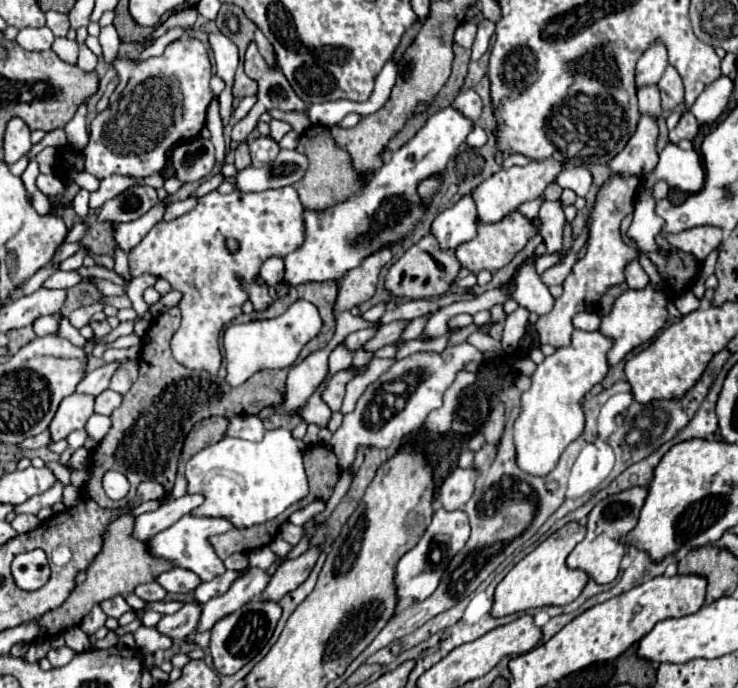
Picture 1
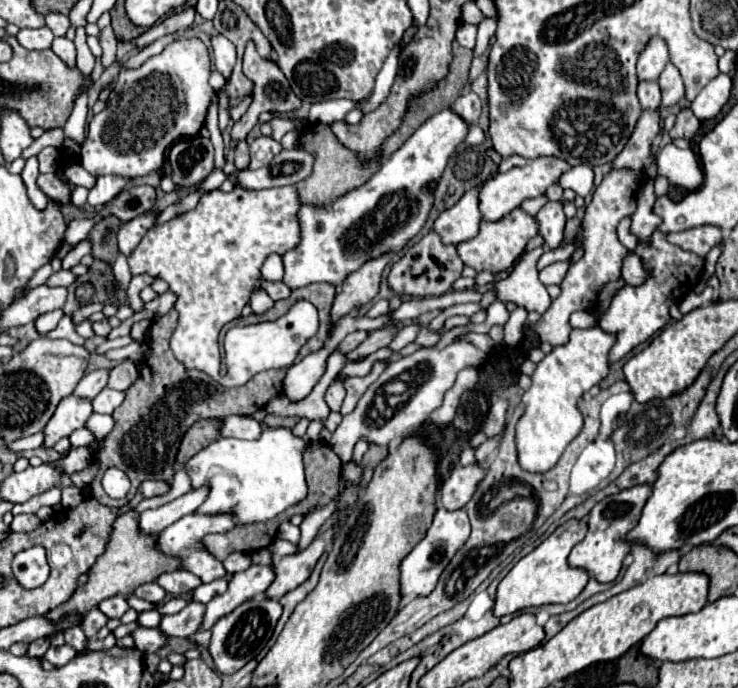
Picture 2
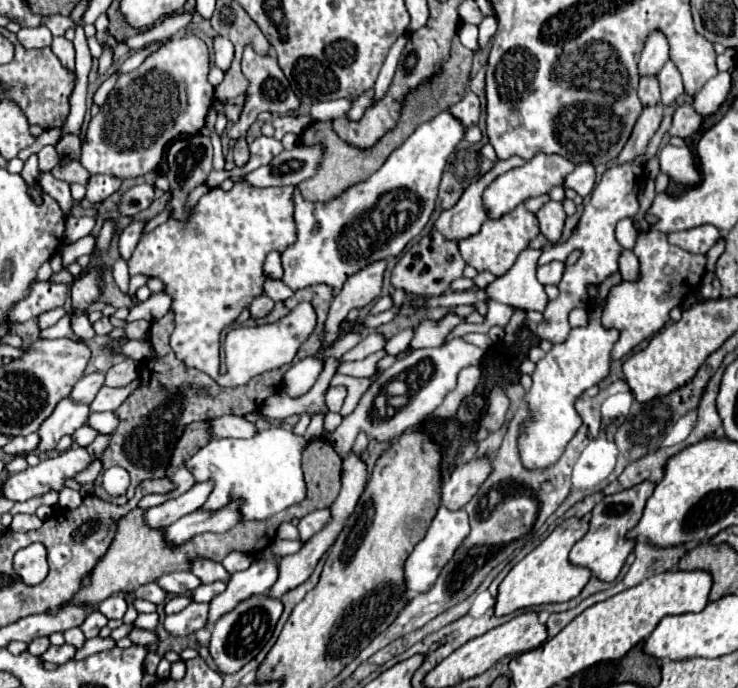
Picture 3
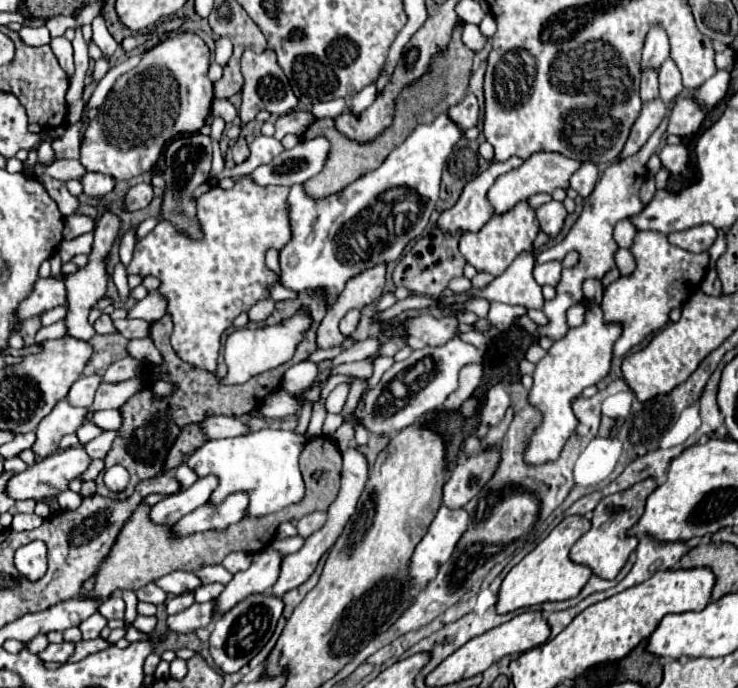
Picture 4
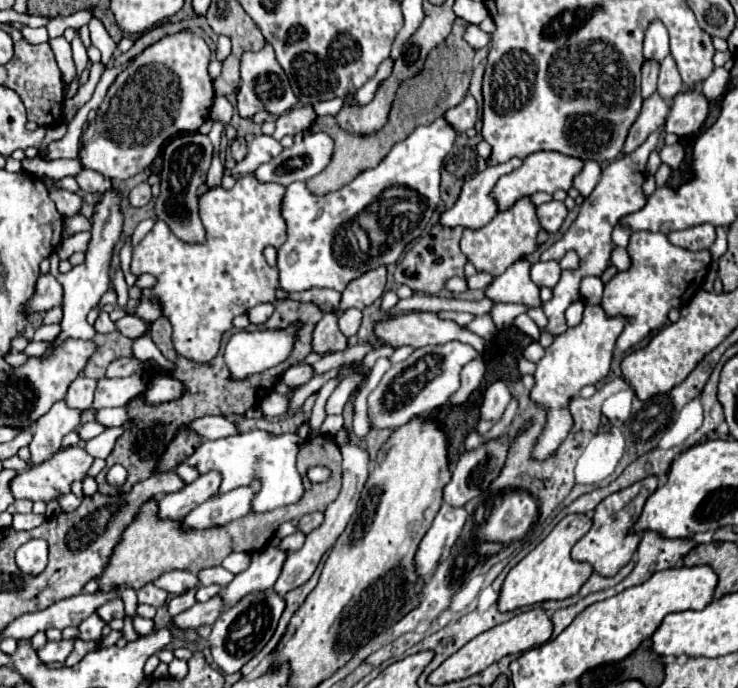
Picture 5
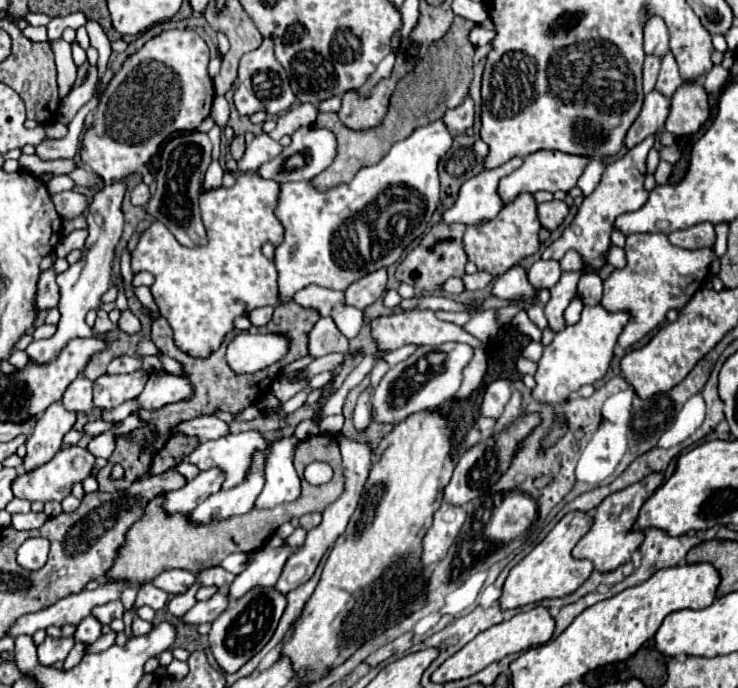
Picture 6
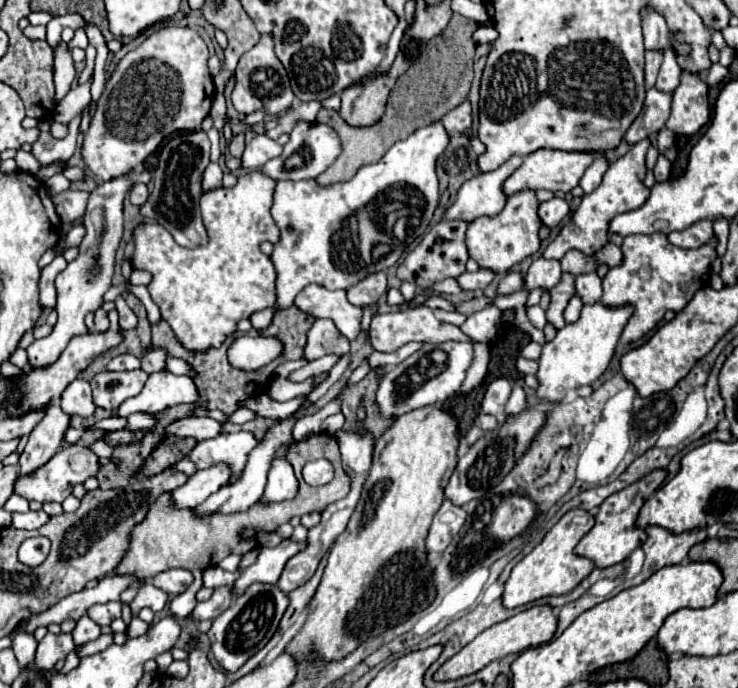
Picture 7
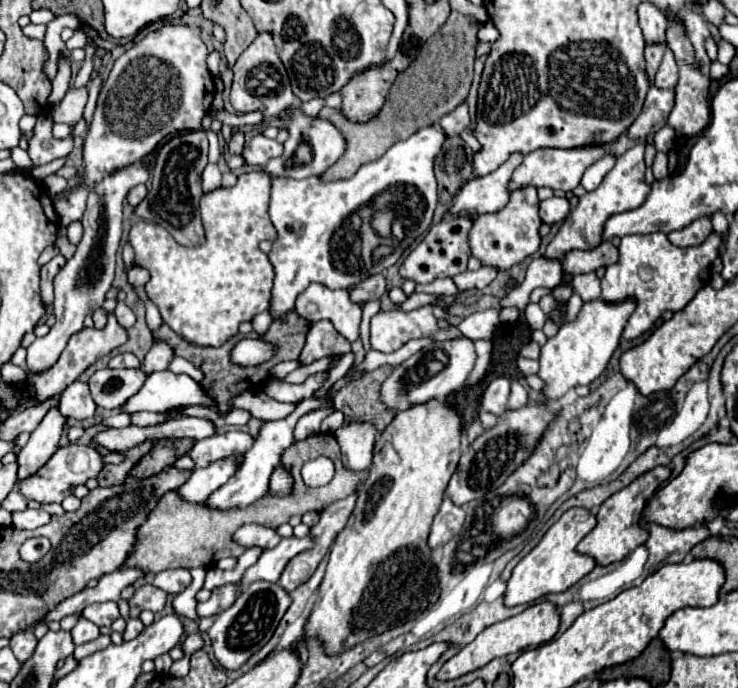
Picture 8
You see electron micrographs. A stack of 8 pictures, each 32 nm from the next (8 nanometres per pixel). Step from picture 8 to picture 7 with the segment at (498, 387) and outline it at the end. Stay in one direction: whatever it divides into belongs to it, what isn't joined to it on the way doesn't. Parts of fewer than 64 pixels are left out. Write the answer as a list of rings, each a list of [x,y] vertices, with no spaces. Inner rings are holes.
[[[496,378],[488,384],[484,400],[482,400],[482,410],[486,414],[492,414],[496,418],[504,416],[504,406],[508,402],[508,396],[512,392],[512,384],[506,378]]]

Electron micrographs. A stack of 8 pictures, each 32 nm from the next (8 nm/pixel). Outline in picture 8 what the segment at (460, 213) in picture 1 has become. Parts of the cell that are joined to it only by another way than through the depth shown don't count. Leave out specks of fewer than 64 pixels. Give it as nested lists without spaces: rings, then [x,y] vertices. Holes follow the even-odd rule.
[[[512,154],[498,170],[482,178],[468,180],[454,198],[454,204],[448,214],[458,214],[460,210],[486,214],[504,208],[510,200],[510,180],[512,172],[522,164],[522,154]]]

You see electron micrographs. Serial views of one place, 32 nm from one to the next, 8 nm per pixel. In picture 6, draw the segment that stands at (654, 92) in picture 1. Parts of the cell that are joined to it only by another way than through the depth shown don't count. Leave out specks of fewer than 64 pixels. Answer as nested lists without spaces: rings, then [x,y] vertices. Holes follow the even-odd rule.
[[[646,56],[646,62],[644,62],[644,92],[646,94],[650,90],[654,90],[658,70],[660,70],[660,62],[662,62],[660,56]]]

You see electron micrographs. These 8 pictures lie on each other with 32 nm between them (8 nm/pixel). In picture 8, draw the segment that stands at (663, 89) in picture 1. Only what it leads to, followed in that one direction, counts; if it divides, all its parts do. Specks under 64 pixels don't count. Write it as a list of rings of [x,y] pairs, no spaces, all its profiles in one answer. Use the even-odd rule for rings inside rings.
[[[666,50],[664,54],[664,60],[656,72],[656,78],[654,78],[654,86],[656,88],[674,88],[678,82],[678,66],[676,66],[676,60],[674,60],[674,54],[670,50]]]

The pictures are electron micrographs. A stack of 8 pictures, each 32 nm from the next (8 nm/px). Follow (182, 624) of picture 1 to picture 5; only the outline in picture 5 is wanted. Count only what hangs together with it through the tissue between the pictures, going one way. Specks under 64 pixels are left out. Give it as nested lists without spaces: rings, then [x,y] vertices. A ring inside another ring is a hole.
[[[220,594],[210,598],[208,602],[196,602],[190,610],[174,616],[172,624],[178,628],[198,628],[202,624],[214,624],[216,618],[222,614],[224,602],[220,600]]]

